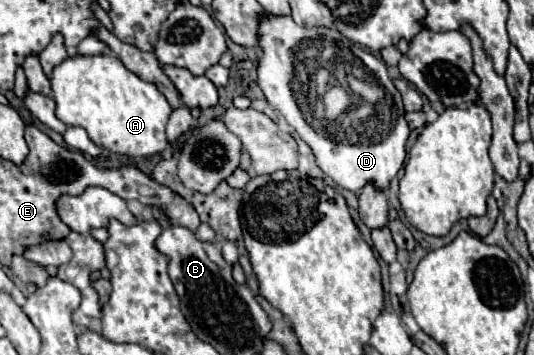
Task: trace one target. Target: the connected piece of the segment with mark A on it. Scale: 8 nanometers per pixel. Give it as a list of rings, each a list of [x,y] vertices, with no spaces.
[[[70,56],[52,74],[52,92],[56,100],[56,114],[68,126],[80,126],[88,132],[90,140],[116,154],[126,154],[132,158],[148,158],[166,150],[166,122],[172,112],[172,106],[166,102],[164,94],[150,84],[132,74],[118,58],[114,56]]]

